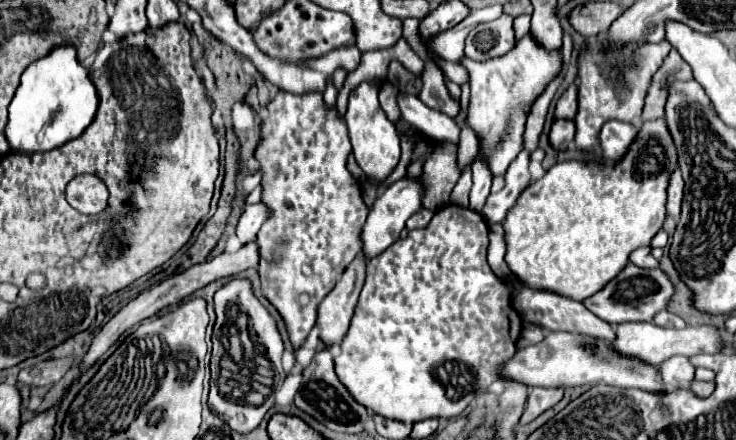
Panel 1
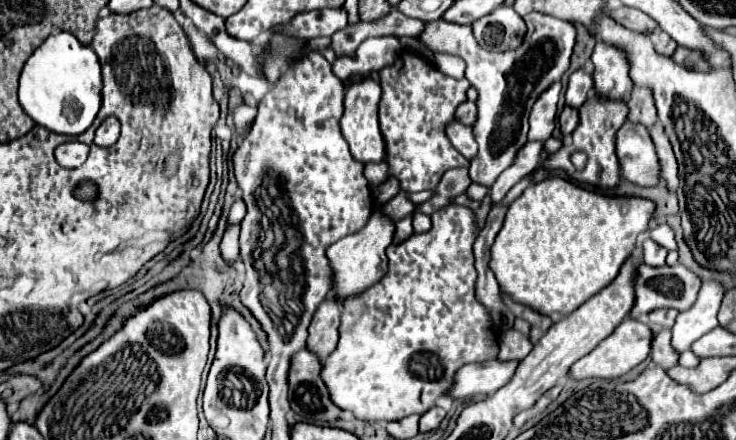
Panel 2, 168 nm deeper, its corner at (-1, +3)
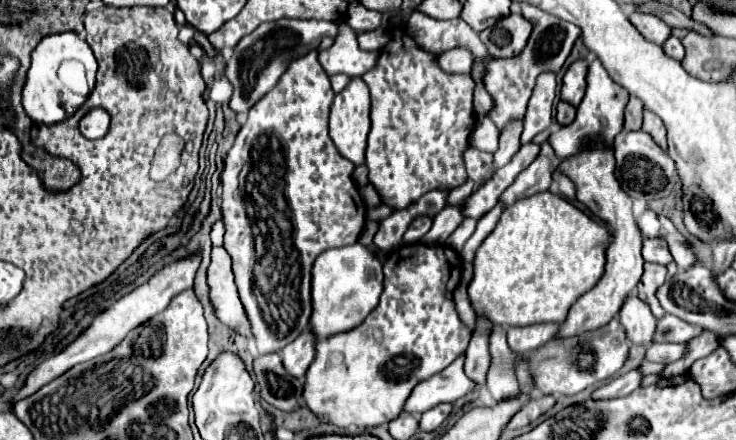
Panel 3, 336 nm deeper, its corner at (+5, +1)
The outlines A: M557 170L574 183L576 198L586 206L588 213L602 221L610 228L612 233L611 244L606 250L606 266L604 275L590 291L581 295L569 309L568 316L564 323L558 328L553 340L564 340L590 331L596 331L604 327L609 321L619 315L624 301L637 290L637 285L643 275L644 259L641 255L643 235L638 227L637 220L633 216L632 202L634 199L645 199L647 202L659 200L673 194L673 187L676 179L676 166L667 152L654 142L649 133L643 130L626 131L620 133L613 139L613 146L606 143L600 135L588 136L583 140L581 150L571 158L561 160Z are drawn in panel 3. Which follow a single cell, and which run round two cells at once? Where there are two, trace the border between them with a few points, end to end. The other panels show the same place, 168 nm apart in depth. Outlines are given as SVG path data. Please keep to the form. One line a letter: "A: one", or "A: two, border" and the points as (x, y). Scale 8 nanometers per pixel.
A: two, border (613, 146), (616, 166), (614, 170), (615, 178), (621, 188), (633, 199)

